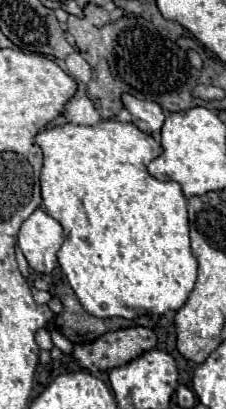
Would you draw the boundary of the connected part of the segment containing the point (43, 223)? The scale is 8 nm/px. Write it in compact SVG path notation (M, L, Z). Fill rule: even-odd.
M35 210L23 224L19 232L19 248L27 258L29 266L41 274L49 276L57 266L57 252L63 244L63 228L57 220L47 216L43 210Z

